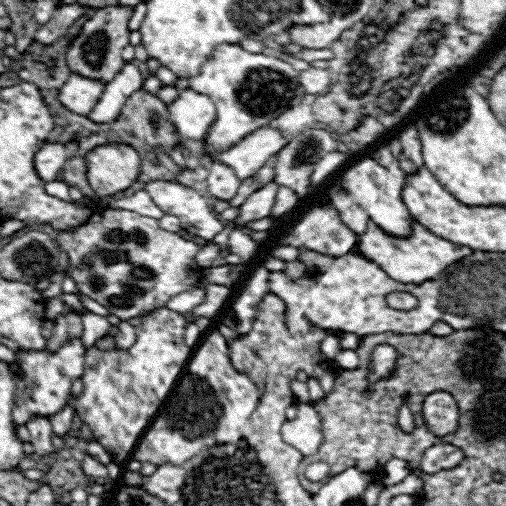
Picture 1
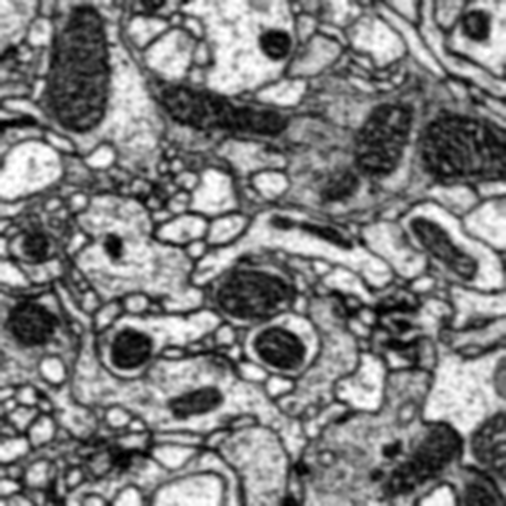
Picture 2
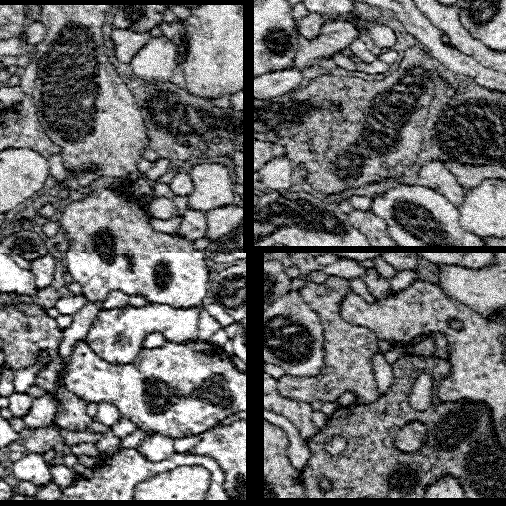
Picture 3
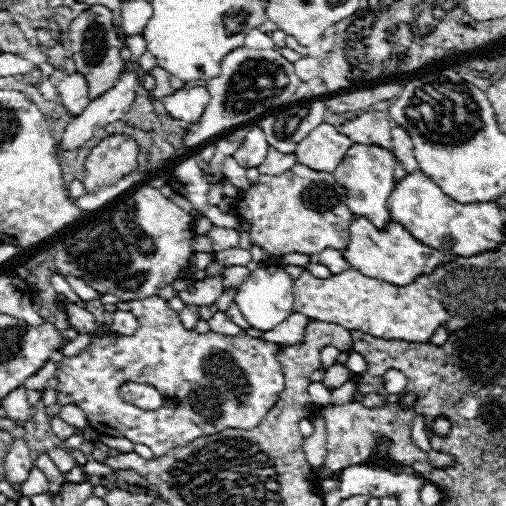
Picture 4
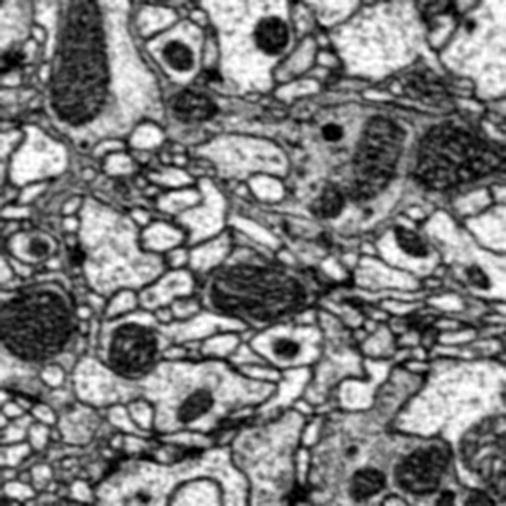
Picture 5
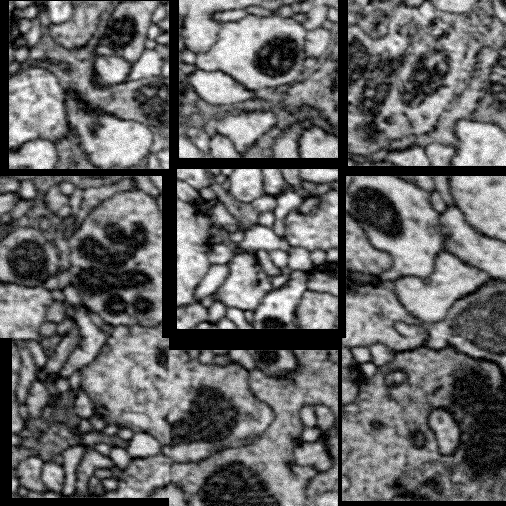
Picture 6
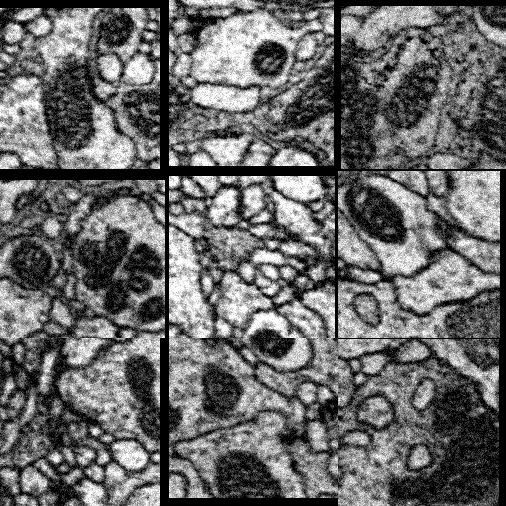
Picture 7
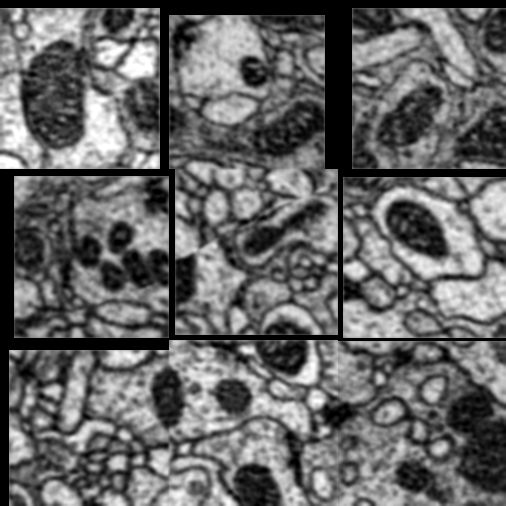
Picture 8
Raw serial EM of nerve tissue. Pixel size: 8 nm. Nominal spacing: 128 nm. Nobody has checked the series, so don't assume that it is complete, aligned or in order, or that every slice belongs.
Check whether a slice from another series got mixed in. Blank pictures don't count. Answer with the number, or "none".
none

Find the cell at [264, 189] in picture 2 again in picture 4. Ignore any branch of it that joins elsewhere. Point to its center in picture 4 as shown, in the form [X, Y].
[322, 151]

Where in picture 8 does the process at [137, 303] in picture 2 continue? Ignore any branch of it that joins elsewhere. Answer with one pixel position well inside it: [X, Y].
[124, 315]

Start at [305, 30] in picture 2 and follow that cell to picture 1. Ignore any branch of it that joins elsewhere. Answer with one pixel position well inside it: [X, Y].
[315, 80]

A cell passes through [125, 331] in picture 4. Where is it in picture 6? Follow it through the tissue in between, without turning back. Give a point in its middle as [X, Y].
[122, 337]

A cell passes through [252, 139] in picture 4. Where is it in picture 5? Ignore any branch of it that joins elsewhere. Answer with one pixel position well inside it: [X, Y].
[159, 237]

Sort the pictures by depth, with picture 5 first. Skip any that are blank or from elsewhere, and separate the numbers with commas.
5, 2, 3, 8, 7, 6, 1, 4

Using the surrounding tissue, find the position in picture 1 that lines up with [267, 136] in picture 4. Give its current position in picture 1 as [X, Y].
[285, 167]

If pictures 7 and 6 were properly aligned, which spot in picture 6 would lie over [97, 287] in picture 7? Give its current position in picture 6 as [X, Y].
[95, 283]

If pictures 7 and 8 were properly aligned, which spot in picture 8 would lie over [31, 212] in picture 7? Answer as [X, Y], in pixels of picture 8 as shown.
[31, 204]

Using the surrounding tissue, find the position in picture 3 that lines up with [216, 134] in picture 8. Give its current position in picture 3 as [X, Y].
[223, 129]

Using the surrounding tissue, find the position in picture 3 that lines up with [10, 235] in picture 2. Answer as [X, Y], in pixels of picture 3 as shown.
[0, 240]

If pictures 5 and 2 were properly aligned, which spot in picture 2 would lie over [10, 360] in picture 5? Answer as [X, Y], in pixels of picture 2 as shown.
[10, 360]

